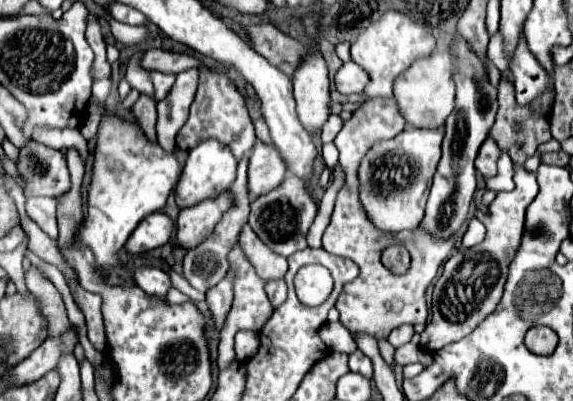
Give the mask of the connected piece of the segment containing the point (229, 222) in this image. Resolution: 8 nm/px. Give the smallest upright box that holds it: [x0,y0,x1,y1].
[184,155,250,293]

